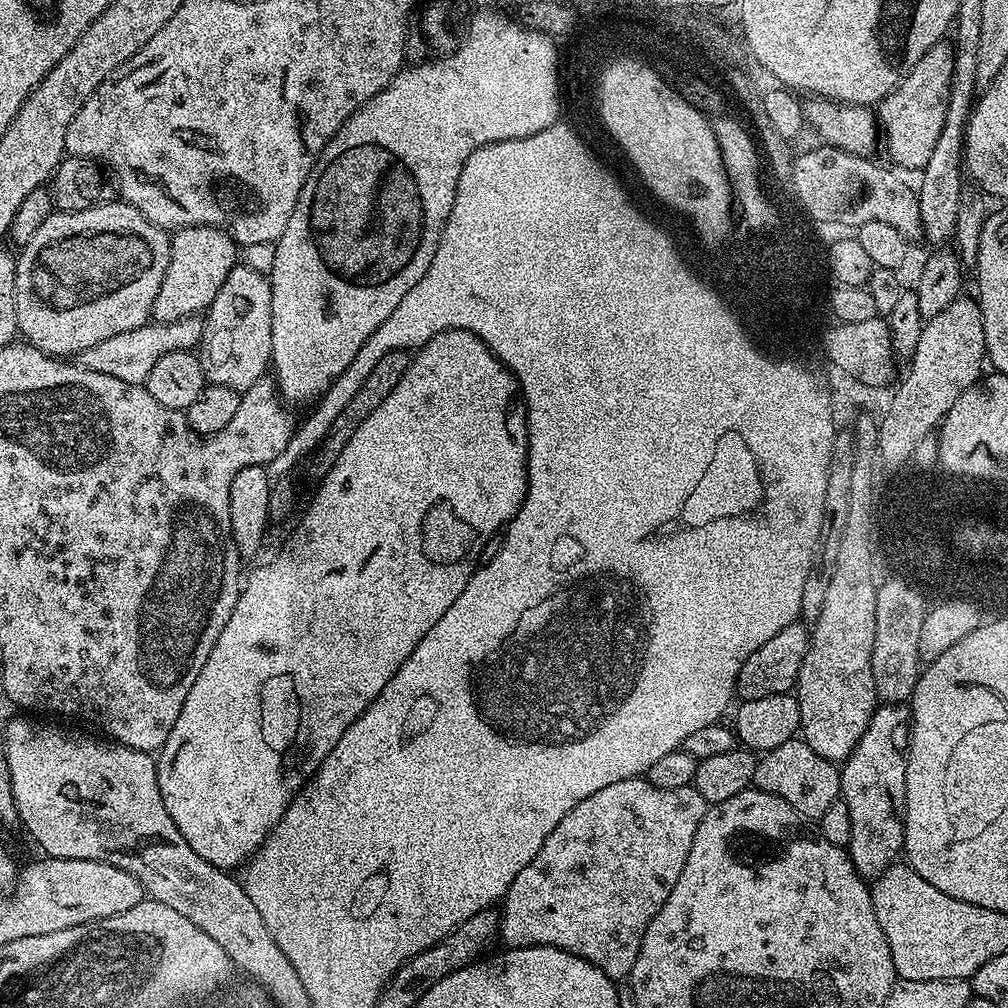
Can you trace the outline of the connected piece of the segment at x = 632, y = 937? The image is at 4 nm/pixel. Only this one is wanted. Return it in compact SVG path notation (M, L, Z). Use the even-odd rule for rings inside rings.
M647 778L614 782L614 786L605 786L603 790L598 790L598 794L590 794L590 798L578 802L578 806L574 806L574 810L570 810L570 814L566 814L566 818L562 818L562 822L554 826L554 830L550 830L550 838L542 842L542 850L538 850L532 861L523 870L518 870L518 878L510 882L508 893L502 898L504 908L502 907L500 917L499 939L504 939L508 948L533 948L539 944L547 948L561 948L598 965L614 982L631 977L632 967L642 946L642 938L646 934L646 926L650 926L654 914L658 914L666 898L670 898L670 890L674 890L674 882L678 882L678 874L682 874L682 866L686 866L686 858L690 858L694 834L698 834L698 826L709 807L708 801L702 798L702 794L694 786L678 790L658 790Z

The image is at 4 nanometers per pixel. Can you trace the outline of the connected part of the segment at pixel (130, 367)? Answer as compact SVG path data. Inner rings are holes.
M199 315L187 316L178 322L165 324L149 322L134 330L114 334L114 338L105 338L95 346L90 346L85 352L79 353L78 363L83 368L98 370L98 374L110 374L110 378L122 378L122 382L127 384L144 384L150 370L154 370L154 362L158 362L162 354L195 349L199 345L203 329L204 322Z

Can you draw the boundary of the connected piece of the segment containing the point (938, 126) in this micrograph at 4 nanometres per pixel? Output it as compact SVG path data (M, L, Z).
M948 42L936 44L926 50L922 58L918 58L916 65L904 75L900 85L880 101L878 128L882 133L883 143L884 140L888 143L888 156L893 160L893 165L901 164L896 165L901 169L923 170L926 162L930 162L930 154L934 154L938 134L942 134L942 126L946 122L953 61L953 45Z

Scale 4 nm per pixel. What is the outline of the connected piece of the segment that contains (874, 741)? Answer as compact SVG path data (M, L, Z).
M881 703L870 718L866 734L840 768L840 794L850 810L848 856L857 872L875 878L897 863L904 846L904 794L910 712L903 703Z

